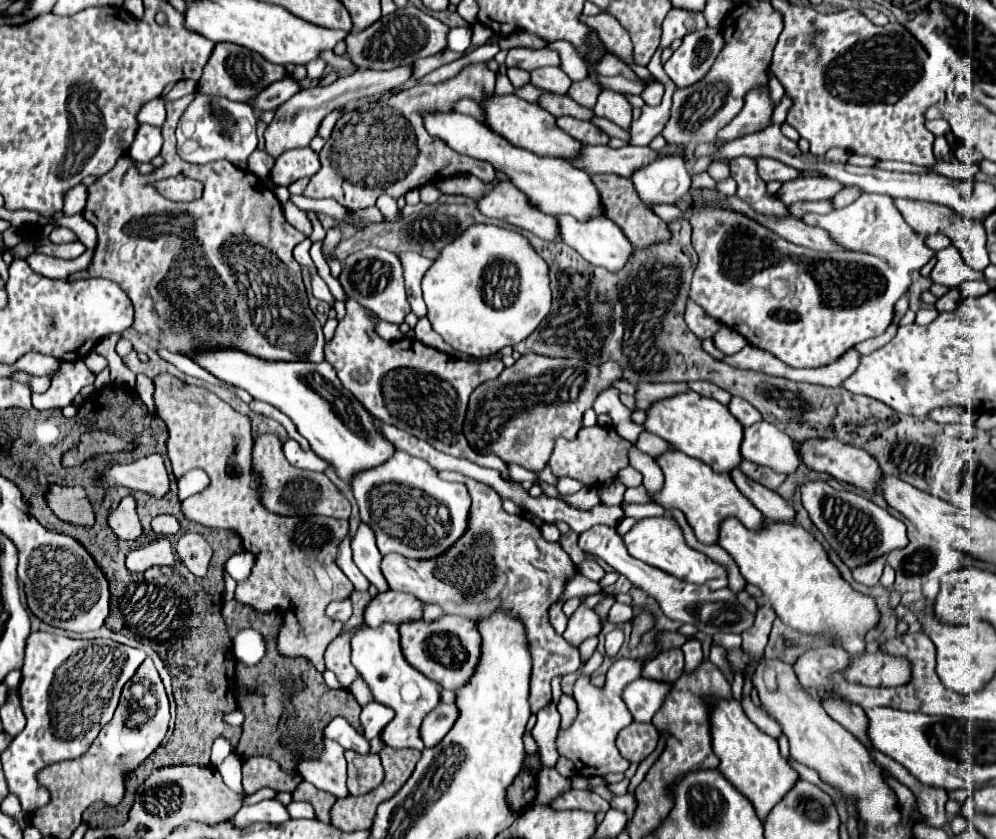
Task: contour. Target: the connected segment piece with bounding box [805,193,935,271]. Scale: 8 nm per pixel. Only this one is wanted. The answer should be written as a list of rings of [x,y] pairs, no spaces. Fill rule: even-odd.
[[[863,193],[857,201],[853,201],[851,205],[847,205],[843,209],[835,209],[827,215],[815,215],[815,213],[805,215],[805,223],[825,229],[829,233],[829,237],[843,249],[873,253],[907,271],[921,269],[935,255],[935,251],[925,245],[923,237],[917,237],[917,233],[905,223],[905,219],[899,213],[899,209],[895,207],[893,199],[885,197],[885,195]]]

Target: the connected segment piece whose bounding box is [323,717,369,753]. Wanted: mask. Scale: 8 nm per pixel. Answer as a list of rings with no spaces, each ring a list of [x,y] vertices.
[[[335,717],[335,719],[323,729],[323,733],[325,733],[325,737],[329,737],[329,739],[337,741],[339,745],[343,745],[345,749],[353,749],[353,751],[357,751],[357,753],[369,753],[369,743],[367,743],[367,739],[365,739],[361,733],[357,733],[357,731],[349,725],[349,721],[345,721],[343,717]]]

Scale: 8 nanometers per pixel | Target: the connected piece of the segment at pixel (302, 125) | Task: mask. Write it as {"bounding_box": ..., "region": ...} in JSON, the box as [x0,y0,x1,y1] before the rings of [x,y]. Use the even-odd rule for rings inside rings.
{"bounding_box":[265,65,413,159],"region":[[[405,65],[405,67],[397,67],[391,71],[373,71],[373,69],[359,69],[353,75],[347,77],[339,77],[333,85],[329,87],[309,87],[299,91],[297,95],[293,95],[289,101],[285,101],[277,111],[275,111],[275,119],[273,123],[267,127],[265,131],[265,151],[277,159],[281,153],[289,151],[289,149],[301,149],[305,145],[311,143],[311,139],[317,135],[317,129],[321,125],[321,121],[327,117],[327,113],[331,113],[337,107],[343,107],[351,101],[357,99],[365,99],[369,95],[393,89],[401,83],[405,83],[409,77],[413,75],[413,65]]]}

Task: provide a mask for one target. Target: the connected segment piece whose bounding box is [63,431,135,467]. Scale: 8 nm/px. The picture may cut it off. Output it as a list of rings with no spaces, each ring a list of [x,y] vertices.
[[[89,431],[81,437],[79,445],[65,453],[63,465],[75,467],[81,465],[85,459],[101,455],[101,453],[115,453],[115,451],[133,451],[135,445],[113,435],[111,431]]]

